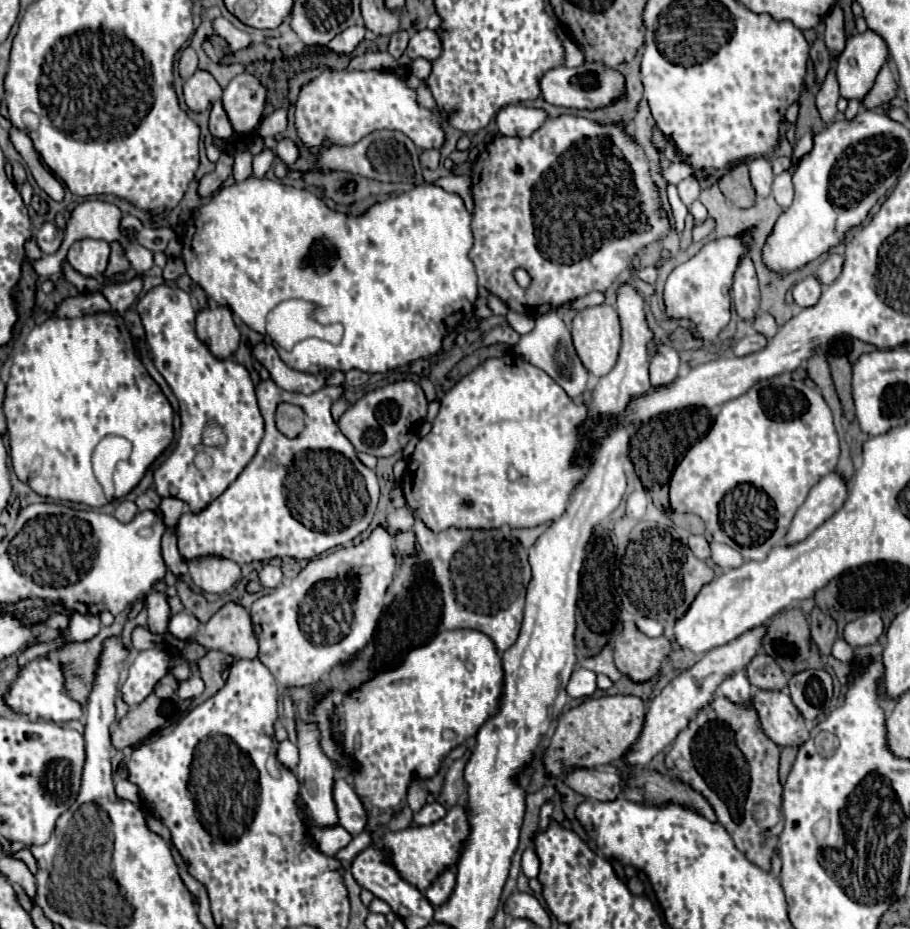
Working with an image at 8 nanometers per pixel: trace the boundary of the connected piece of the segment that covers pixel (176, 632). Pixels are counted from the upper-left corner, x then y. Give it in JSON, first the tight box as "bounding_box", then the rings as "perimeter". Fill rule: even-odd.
{"bounding_box":[169,613,199,641],"perimeter":[[[177,613],[169,621],[169,633],[179,641],[189,641],[199,627],[199,619],[189,613]]]}

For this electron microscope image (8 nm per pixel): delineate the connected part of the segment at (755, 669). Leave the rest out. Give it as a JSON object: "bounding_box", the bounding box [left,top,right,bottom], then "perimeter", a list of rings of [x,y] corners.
{"bounding_box":[747,653,787,691],"perimeter":[[[759,653],[753,657],[753,661],[747,667],[749,683],[757,689],[769,689],[769,691],[783,691],[787,687],[787,677],[777,665],[777,661],[771,655]]]}

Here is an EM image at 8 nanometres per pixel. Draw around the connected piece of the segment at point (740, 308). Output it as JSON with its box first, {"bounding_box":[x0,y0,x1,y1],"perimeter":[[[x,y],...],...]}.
{"bounding_box":[733,257,759,321],"perimeter":[[[751,257],[741,259],[733,277],[733,305],[743,321],[753,321],[759,311],[759,283]]]}

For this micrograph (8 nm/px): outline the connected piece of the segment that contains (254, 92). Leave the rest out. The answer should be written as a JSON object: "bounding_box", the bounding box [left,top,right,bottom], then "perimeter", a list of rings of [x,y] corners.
{"bounding_box":[223,73,265,133],"perimeter":[[[241,73],[223,89],[223,109],[237,133],[253,131],[265,109],[265,87],[249,73]]]}

